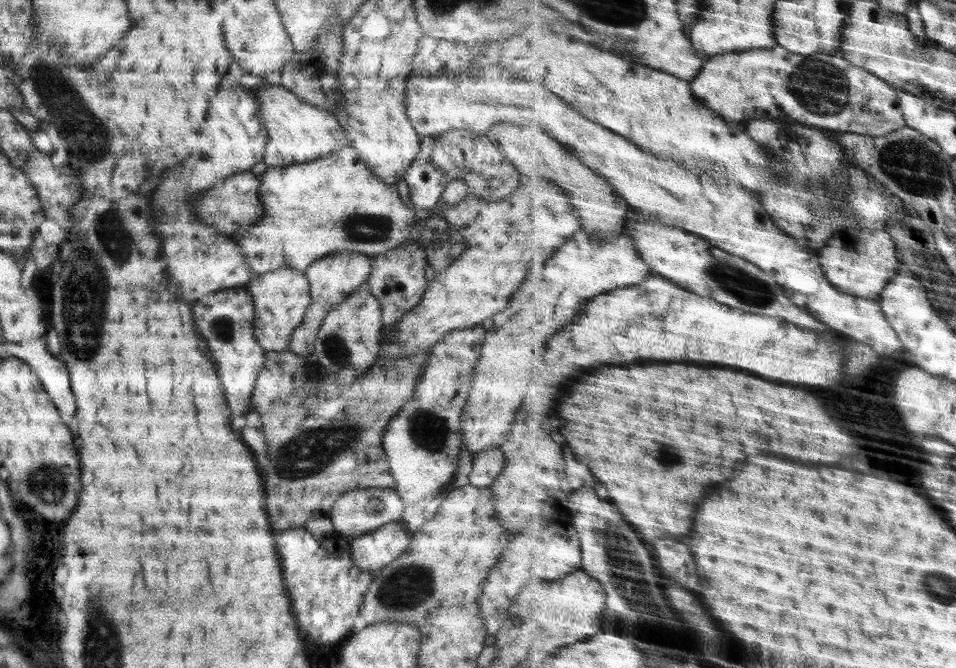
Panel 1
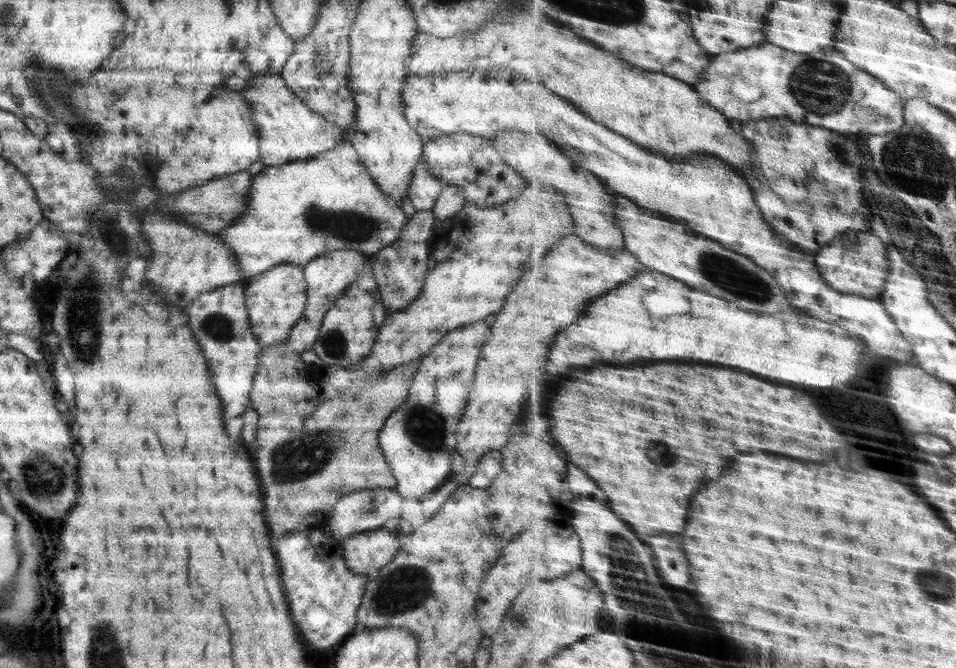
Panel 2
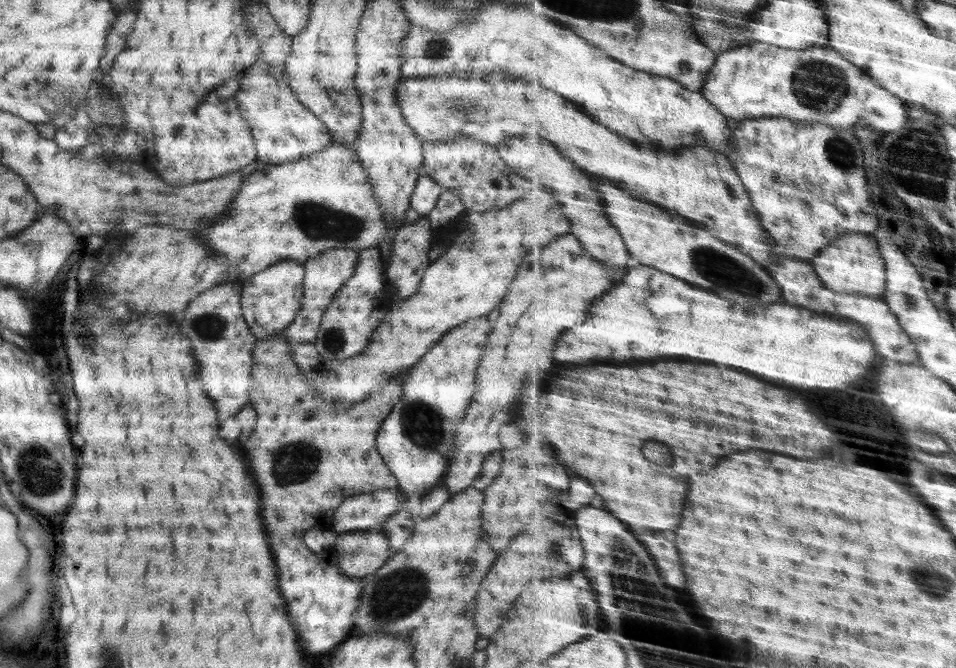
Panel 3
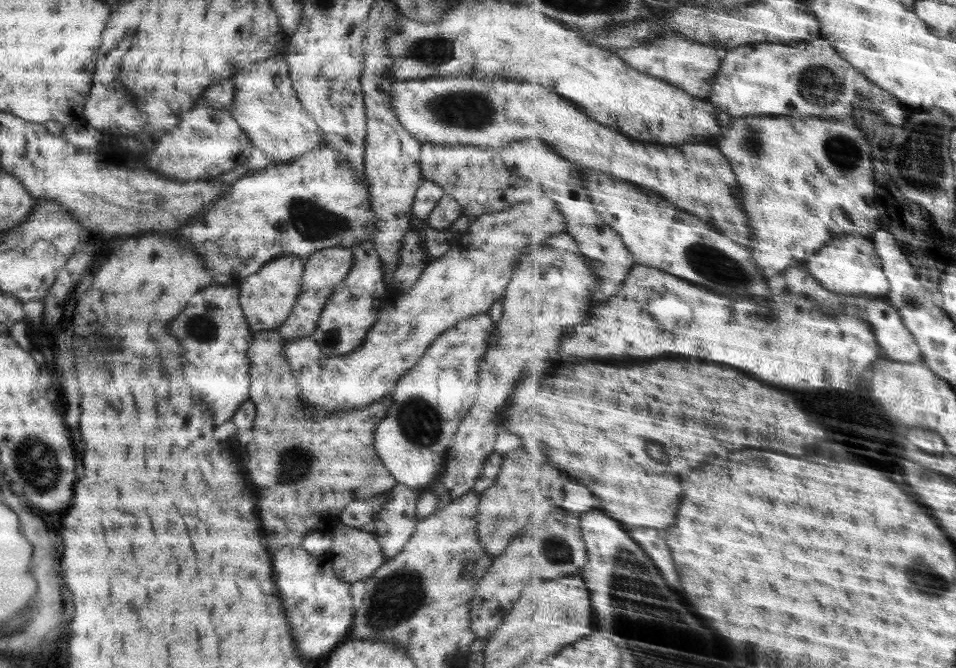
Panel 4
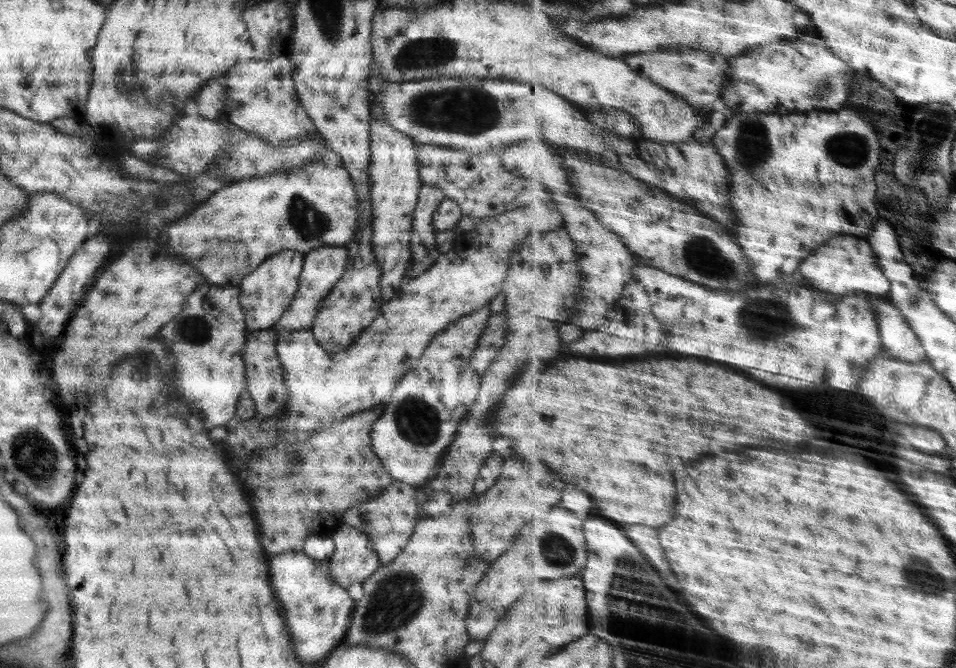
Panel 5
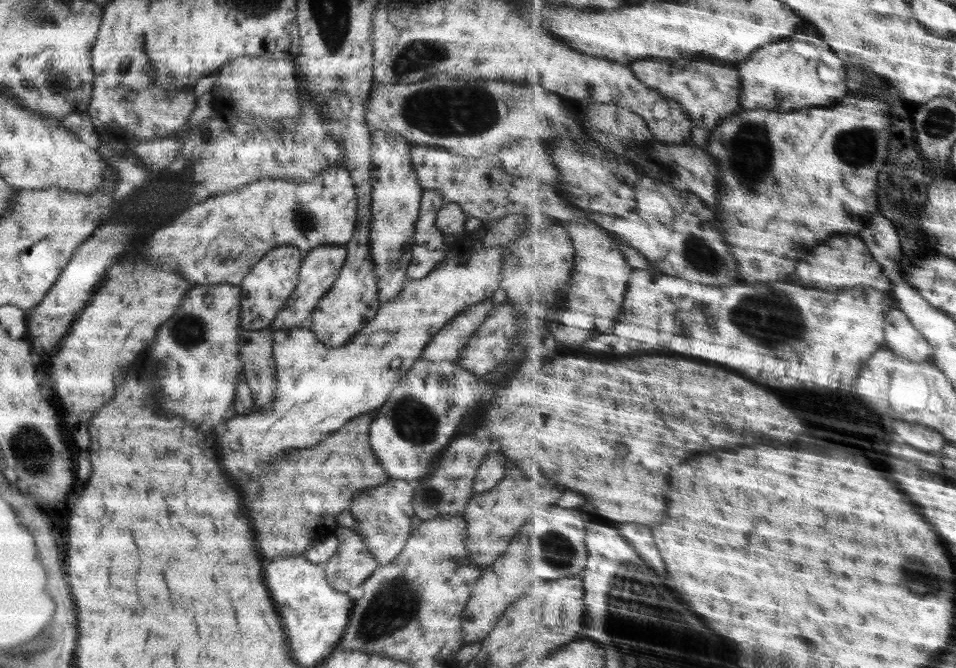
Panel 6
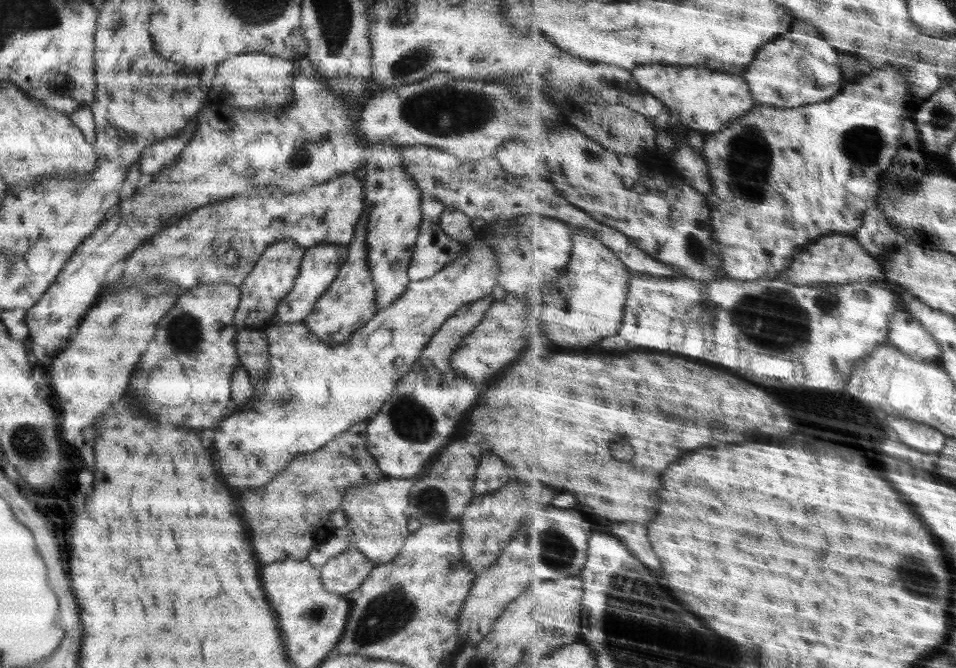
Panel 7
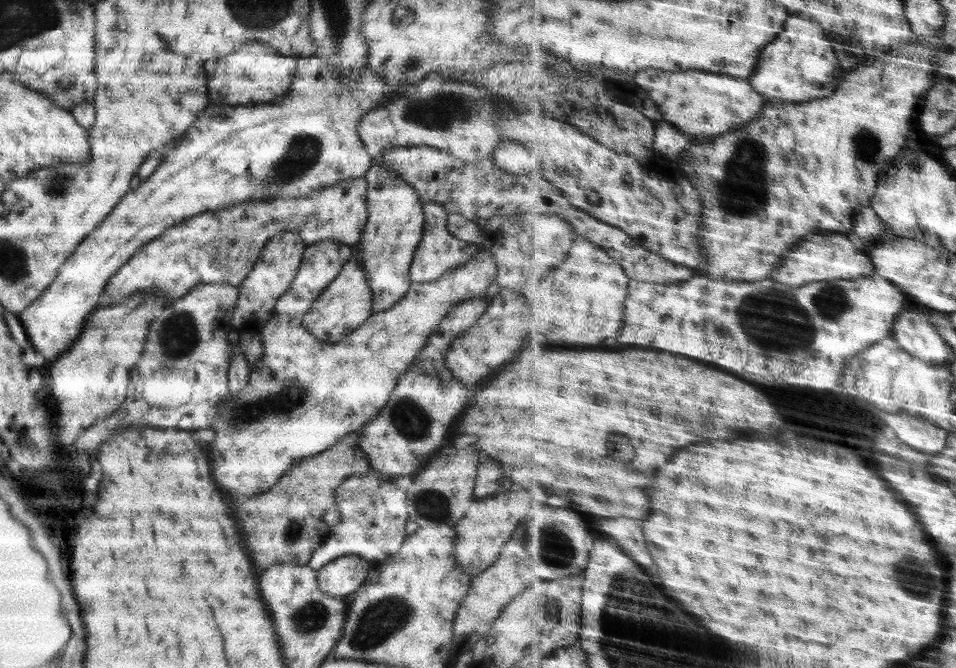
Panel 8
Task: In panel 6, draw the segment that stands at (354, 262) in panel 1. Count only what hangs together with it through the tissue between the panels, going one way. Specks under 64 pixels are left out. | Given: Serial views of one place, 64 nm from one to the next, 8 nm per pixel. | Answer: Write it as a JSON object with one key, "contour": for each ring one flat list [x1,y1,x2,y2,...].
{"contour":[[321,245,309,250,304,254,304,258,300,262,297,282,293,293,283,303,275,318,270,322,268,328,286,329,291,327,303,327,310,320,311,313,321,296,325,295,333,281,337,278,340,268,346,258,346,251,343,246,339,245]]}

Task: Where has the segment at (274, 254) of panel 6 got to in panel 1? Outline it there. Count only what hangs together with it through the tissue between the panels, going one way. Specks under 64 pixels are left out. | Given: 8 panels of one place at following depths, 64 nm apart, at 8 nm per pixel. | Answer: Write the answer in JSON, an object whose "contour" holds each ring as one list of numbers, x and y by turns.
{"contour":[[283,266,259,276,251,276,244,289,251,295,254,304,252,325,257,344,264,351,281,352,287,349,291,333,301,322,310,303,305,275]]}

